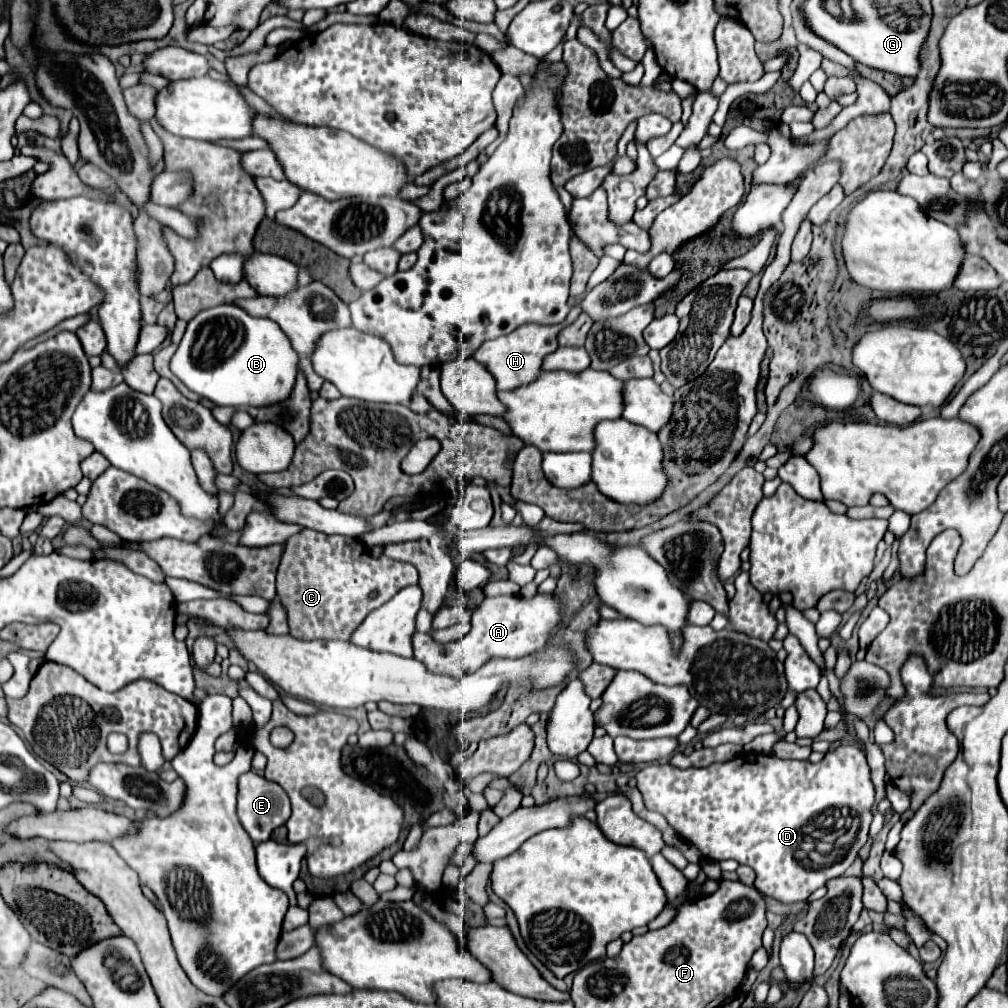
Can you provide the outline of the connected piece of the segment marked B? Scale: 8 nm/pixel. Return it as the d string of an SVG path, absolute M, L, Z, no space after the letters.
M218 305L200 311L188 321L186 333L170 361L170 371L194 393L210 399L214 405L226 405L236 409L268 407L268 403L280 403L290 397L290 391L298 373L298 355L292 349L288 337L270 319L250 317L246 311L234 305Z

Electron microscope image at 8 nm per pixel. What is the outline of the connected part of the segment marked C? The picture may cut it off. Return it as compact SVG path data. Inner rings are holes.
M304 529L298 535L292 535L286 541L286 549L282 555L282 563L278 567L278 597L288 613L290 635L296 639L342 639L348 641L352 631L366 619L366 615L378 609L382 603L390 601L400 589L418 583L418 571L408 563L400 563L380 555L378 559L372 557L368 551L362 549L358 539L350 539L344 535L322 535L320 531ZM378 591L376 599L370 599L370 593Z

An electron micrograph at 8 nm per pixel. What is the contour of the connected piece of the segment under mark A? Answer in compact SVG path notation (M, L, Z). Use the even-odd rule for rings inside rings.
M536 595L532 599L524 597L492 597L484 599L478 611L472 615L472 631L464 635L460 641L454 643L436 643L430 635L414 633L412 635L412 649L414 657L426 665L428 671L434 675L454 675L462 677L464 673L476 671L482 663L490 659L518 659L526 657L538 649L542 649L548 639L552 627L560 623L560 601L552 595Z

